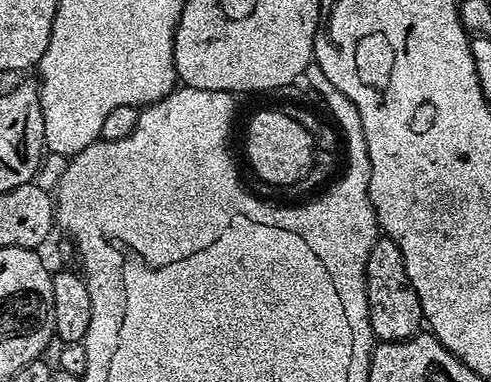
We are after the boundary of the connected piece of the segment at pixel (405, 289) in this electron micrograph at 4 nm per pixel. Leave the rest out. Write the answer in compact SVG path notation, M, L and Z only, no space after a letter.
M378 236L375 247L371 247L371 255L367 255L365 290L371 331L378 342L405 341L422 328L419 295L415 295L415 287L411 287L407 279L407 267L403 267L403 255L390 237Z

